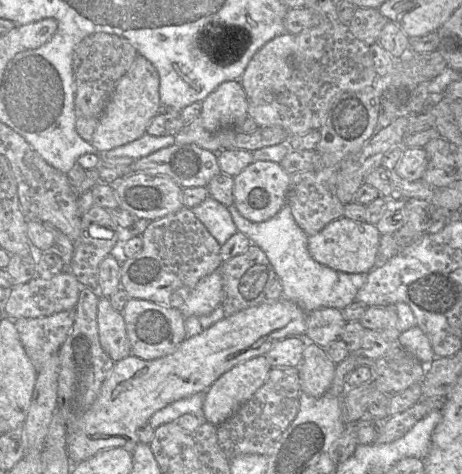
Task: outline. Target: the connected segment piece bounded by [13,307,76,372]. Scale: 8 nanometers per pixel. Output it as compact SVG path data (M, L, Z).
M76 307L45 317L13 320L25 352L37 372L65 342L75 316Z

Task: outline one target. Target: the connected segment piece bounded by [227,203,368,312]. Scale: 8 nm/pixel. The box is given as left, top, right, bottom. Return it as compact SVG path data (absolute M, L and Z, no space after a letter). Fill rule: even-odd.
M286 203L272 218L262 222L252 222L241 215L234 204L227 206L238 231L244 233L251 243L259 246L272 263L278 278L284 278L285 273L294 271L297 290L307 288L311 296L297 297L298 305L306 312L321 308L337 308L342 310L355 301L358 291L363 287L368 278L368 273L346 273L334 270L315 261L308 250L308 235L296 223L291 208Z

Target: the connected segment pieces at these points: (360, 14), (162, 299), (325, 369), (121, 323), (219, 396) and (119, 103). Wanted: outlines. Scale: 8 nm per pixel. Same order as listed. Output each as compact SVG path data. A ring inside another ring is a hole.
M357 8L348 26L357 39L371 46L379 40L387 22L389 20L376 8Z
M188 207L153 220L141 235L143 248L121 264L121 287L130 298L179 309L196 284L223 263L221 245Z
M306 342L303 358L298 366L301 392L313 397L323 396L332 384L336 366L324 348L313 342Z
M107 297L98 302L98 333L105 352L116 362L131 354L126 324L121 312L116 311Z
M260 355L239 363L222 374L205 392L204 421L219 426L233 416L264 385L271 369L266 356Z
M138 55L128 72L119 80L90 142L99 152L128 144L142 137L160 107L159 74L145 57Z

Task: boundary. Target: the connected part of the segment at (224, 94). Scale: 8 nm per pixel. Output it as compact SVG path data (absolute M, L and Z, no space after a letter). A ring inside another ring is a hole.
M239 80L224 82L202 102L200 119L209 132L239 129L248 115L249 100Z

